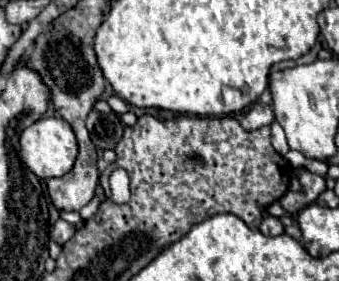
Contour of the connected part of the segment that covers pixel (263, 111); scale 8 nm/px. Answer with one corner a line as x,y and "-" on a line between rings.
255,102
249,112
241,118
241,124
245,130
257,130
261,126
269,126
275,120
273,116
273,108
269,104
263,102

